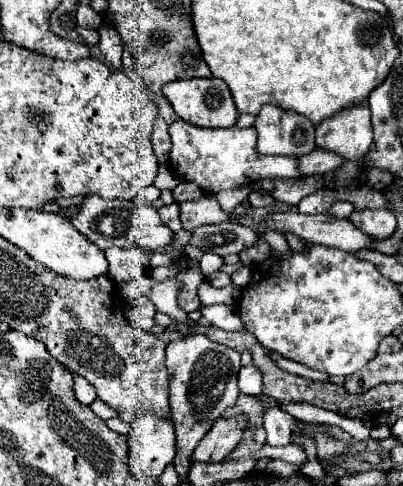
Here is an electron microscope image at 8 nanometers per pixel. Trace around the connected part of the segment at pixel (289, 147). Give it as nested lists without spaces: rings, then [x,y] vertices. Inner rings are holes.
[[[265,105],[257,115],[255,129],[259,133],[257,153],[303,157],[315,149],[315,127],[299,113],[283,113],[275,105]]]

